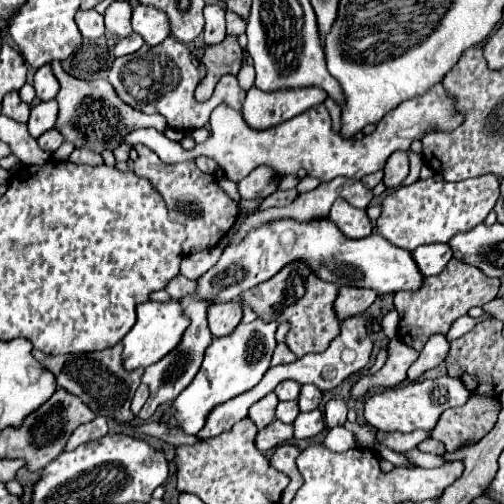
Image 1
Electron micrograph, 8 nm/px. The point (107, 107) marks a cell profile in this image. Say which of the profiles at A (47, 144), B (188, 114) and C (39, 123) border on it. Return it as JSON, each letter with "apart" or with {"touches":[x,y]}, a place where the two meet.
{"A":{"touches":[60,132]},"B":{"touches":[134,107]},"C":{"touches":[57,112]}}

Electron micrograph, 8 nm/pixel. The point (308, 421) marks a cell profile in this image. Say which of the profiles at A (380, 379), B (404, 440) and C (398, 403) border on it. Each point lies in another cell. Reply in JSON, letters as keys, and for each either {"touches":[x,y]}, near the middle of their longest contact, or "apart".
{"A":"apart","B":"apart","C":"apart"}

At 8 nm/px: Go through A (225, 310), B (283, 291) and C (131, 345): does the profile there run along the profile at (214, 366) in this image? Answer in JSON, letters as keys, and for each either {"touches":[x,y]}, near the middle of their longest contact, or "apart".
{"A":{"touches":[229,334]},"B":{"touches":[268,321]},"C":"apart"}

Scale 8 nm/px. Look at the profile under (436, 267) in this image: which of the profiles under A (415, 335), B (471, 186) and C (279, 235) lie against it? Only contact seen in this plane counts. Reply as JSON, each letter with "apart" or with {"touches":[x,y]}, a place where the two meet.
{"A":{"touches":[440,271]},"B":{"touches":[429,243]},"C":{"touches":[416,265]}}

